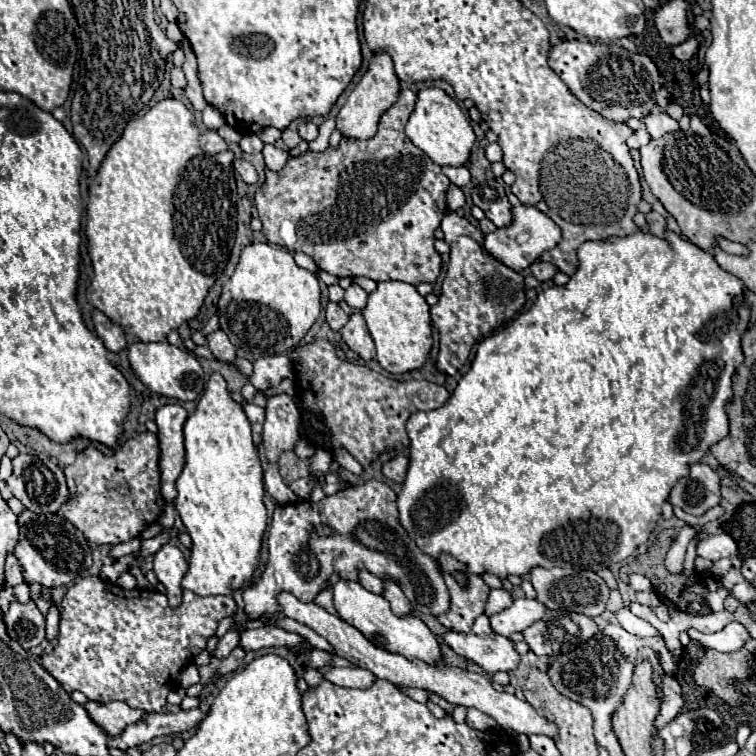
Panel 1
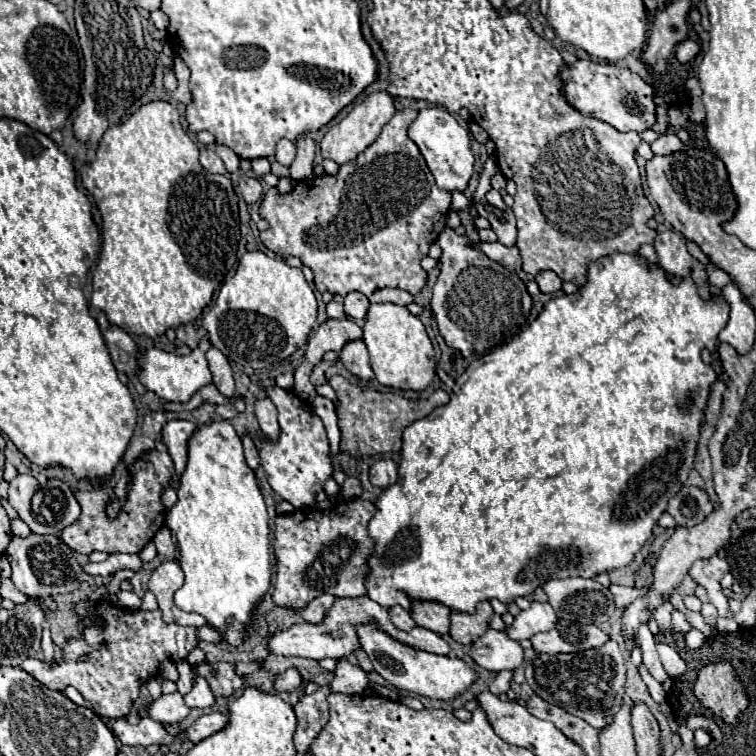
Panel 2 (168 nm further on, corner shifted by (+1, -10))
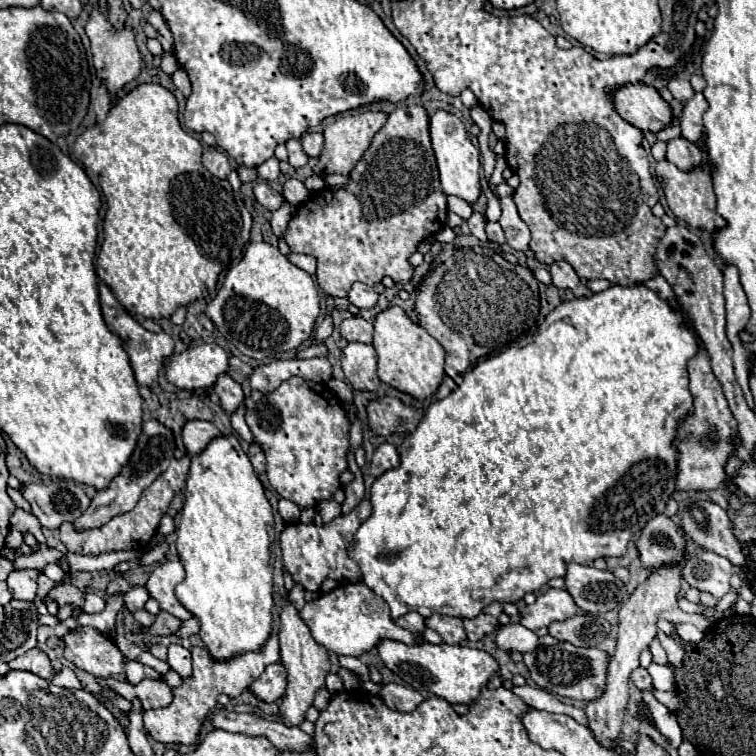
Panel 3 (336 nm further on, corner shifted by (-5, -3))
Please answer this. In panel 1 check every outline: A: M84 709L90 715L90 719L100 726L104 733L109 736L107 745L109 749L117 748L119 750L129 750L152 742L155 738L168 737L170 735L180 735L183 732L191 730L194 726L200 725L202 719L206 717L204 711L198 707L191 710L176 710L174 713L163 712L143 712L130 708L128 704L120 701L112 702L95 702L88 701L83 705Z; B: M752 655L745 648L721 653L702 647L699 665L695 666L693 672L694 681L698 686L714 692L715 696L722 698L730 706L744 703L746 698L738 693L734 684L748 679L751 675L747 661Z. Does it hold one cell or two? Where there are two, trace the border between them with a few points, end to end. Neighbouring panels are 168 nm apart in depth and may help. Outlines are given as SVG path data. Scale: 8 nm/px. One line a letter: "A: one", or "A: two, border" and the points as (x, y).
A: two, border (146, 712), (142, 719), (131, 722), (118, 733), (109, 737)
B: one

